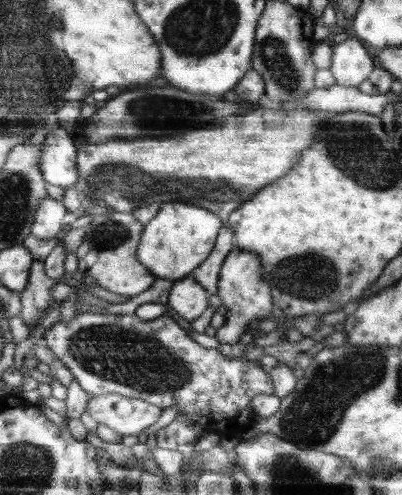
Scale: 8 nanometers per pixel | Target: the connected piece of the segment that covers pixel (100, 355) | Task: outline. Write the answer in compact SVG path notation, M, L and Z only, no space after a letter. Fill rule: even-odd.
M103 309L97 313L76 314L72 320L57 322L45 330L42 340L90 397L119 394L143 400L161 410L171 407L179 410L169 426L155 433L155 443L158 448L176 450L183 455L182 471L187 469L198 439L208 434L233 436L247 432L255 422L252 401L258 395L274 395L270 374L265 373L258 361L249 361L247 357L225 357L218 349L199 345L167 314L150 321L141 320L135 314L110 314Z

